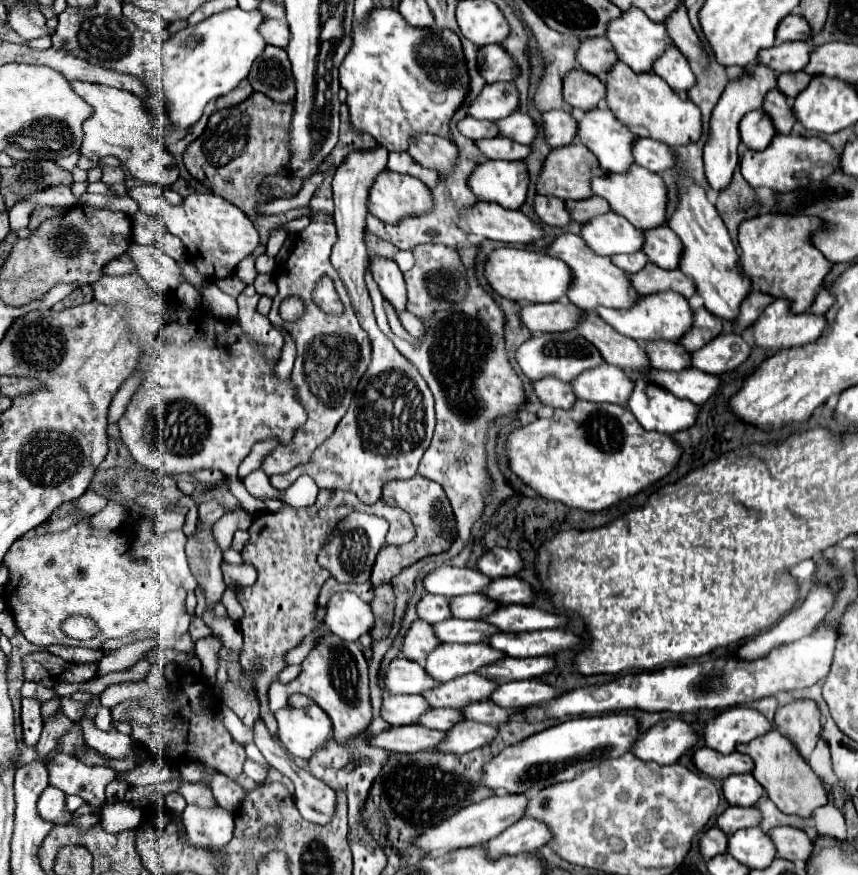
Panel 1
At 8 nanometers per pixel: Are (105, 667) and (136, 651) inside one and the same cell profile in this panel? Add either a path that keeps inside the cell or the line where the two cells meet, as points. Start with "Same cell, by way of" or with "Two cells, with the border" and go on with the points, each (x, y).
Same cell, by way of (120, 661)

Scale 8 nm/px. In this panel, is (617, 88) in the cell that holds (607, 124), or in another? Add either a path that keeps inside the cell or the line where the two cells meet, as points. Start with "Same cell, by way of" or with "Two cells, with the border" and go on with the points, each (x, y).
Two cells, with the border (602, 104), (606, 105), (614, 113), (614, 116), (616, 116), (616, 118), (620, 122), (623, 122), (637, 136), (637, 138)

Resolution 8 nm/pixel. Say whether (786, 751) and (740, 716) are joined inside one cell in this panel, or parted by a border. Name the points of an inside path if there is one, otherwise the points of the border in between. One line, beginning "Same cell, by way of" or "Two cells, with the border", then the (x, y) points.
Two cells, with the border (737, 751), (739, 745), (748, 744), (754, 738), (759, 738), (774, 728)

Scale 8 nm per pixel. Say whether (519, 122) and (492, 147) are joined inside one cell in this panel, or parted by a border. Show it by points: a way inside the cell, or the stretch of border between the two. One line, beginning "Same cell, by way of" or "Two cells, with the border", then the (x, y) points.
Two cells, with the border (500, 135), (505, 136), (506, 138), (511, 138), (512, 140), (514, 140), (514, 142), (519, 142), (520, 144), (531, 145)

